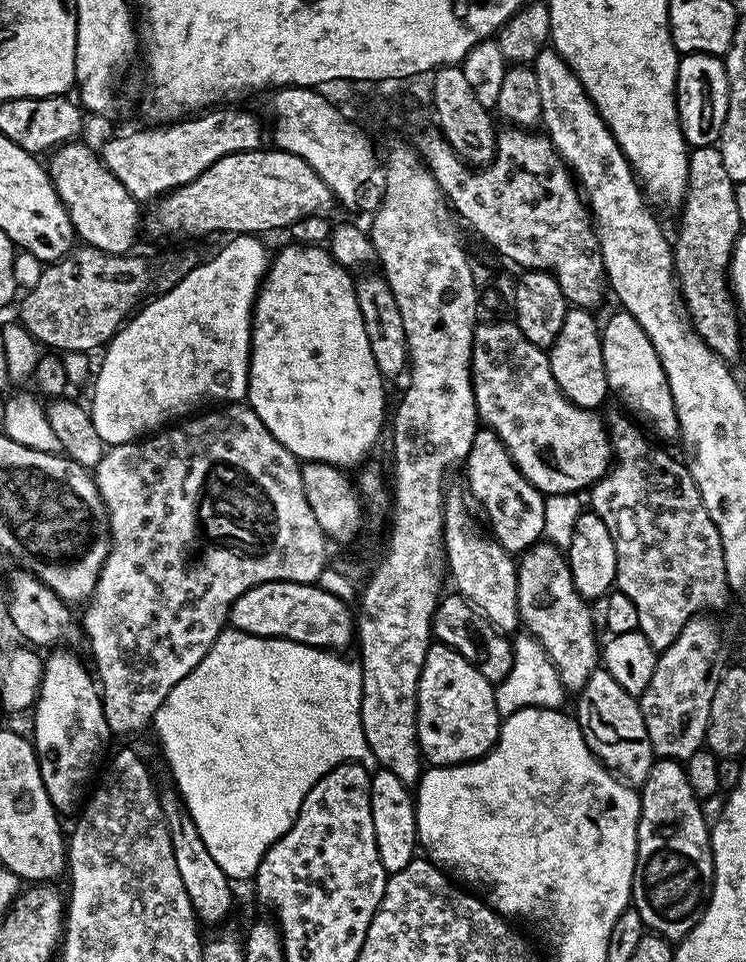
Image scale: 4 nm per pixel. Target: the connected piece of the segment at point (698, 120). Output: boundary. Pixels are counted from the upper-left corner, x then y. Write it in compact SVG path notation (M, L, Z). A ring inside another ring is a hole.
M697 52L681 55L676 79L676 109L680 115L680 128L684 131L684 138L692 148L719 145L729 106L730 86L723 59Z

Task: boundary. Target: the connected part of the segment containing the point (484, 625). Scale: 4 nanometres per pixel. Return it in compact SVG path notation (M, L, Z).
M459 594L441 595L436 612L432 616L432 635L447 648L453 648L462 658L466 658L476 667L478 674L486 678L492 685L501 684L510 674L512 665L512 640L503 632L499 632L489 620L485 620L472 607L465 596Z

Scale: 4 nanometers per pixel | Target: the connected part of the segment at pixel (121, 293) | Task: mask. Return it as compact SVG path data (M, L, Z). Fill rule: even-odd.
M77 247L63 260L47 265L43 269L45 272L37 278L36 285L25 294L24 301L22 296L19 322L45 349L60 354L68 351L92 354L95 348L103 349L120 331L125 321L137 311L141 301L149 295L147 292L151 288L156 294L168 292L182 277L190 274L190 270L202 263L201 257L188 252L181 260L151 268L136 255L115 256L97 248Z

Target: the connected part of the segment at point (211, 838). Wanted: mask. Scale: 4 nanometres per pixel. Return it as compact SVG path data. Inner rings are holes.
M225 630L212 643L206 658L202 658L202 662L198 662L198 666L194 666L194 670L190 670L190 674L186 674L186 678L182 678L182 682L178 682L178 686L174 686L170 694L166 694L166 702L162 702L162 706L156 712L154 729L156 728L156 736L160 739L160 748L164 751L164 760L172 771L171 783L184 799L184 807L188 809L190 818L194 818L194 826L198 826L198 834L202 834L206 850L210 850L214 862L222 866L222 870L233 882L251 881L255 877L266 850L270 850L270 846L274 846L274 842L278 842L278 838L282 838L282 834L290 830L290 826L296 821L296 815L300 813L306 794L326 773L337 768L339 764L349 762L361 764L369 770L377 767L374 754L366 742L366 734L362 734L360 666L355 659L343 660L340 656L343 655L326 648L311 648L293 640L271 640L265 636L251 636L245 632Z

